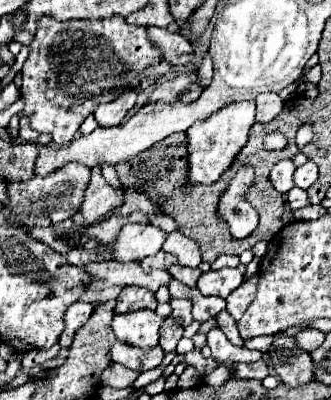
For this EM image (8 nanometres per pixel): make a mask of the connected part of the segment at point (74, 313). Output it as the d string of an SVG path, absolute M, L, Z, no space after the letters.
M76 301L76 305L70 305L66 309L66 313L64 313L64 333L60 335L60 341L58 341L60 347L68 349L68 345L72 343L72 337L74 337L76 329L82 327L88 321L88 317L92 315L92 311L94 311L94 305L86 303L86 301Z

